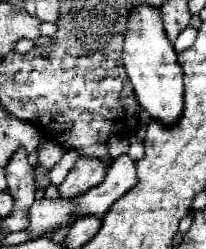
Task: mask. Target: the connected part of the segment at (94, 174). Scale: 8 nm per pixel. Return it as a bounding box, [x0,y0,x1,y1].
[59,157,105,199]

